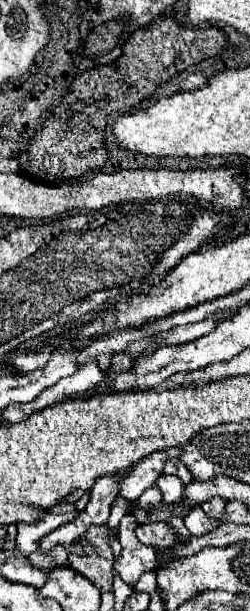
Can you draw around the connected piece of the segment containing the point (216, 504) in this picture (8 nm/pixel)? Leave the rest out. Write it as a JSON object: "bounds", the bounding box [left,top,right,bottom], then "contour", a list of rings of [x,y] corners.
{"bounds":[202,497,226,519],"contour":[[[214,497],[214,499],[204,502],[202,509],[206,511],[206,515],[210,515],[210,517],[216,517],[216,519],[218,519],[218,517],[222,515],[222,511],[224,511],[224,505],[226,505],[226,501],[224,501],[224,499]]]}

